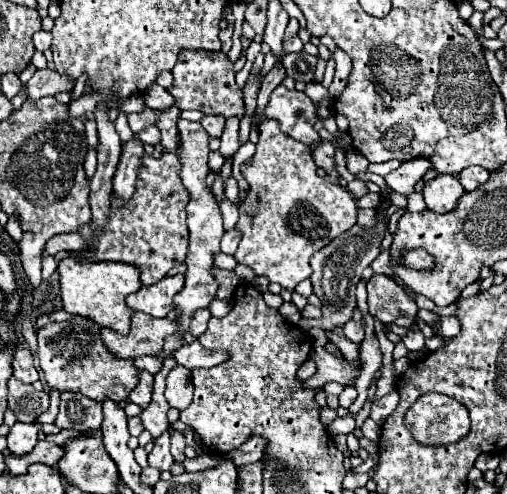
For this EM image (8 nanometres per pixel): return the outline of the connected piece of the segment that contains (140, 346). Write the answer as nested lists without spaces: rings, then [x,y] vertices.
[[[134,313],[128,335],[120,335],[112,329],[100,329],[100,333],[106,349],[112,355],[120,359],[132,359],[138,355],[156,355],[162,349],[164,337],[176,333],[176,329],[176,321]]]

